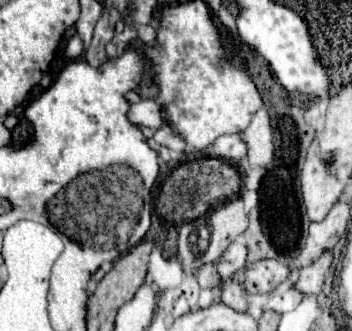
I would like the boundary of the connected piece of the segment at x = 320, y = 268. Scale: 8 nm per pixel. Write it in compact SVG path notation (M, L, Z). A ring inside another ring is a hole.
M324 250L312 264L300 270L296 288L304 294L318 294L322 290L324 276L330 270L330 266L332 266L332 250Z

